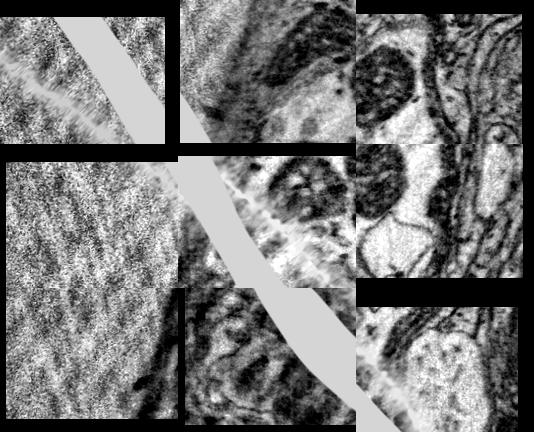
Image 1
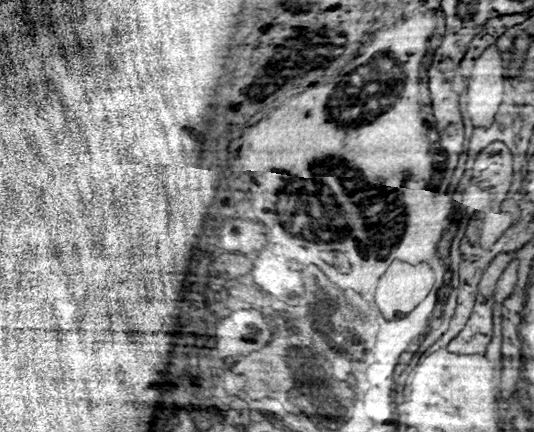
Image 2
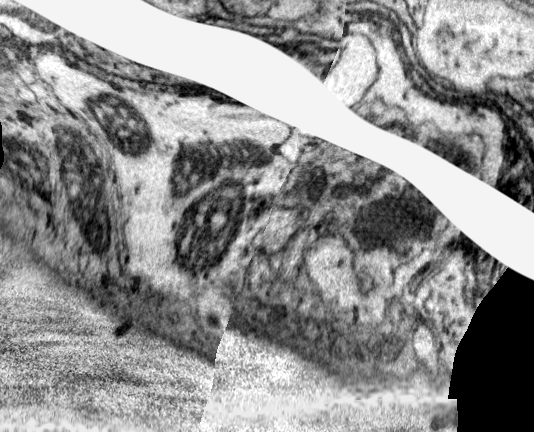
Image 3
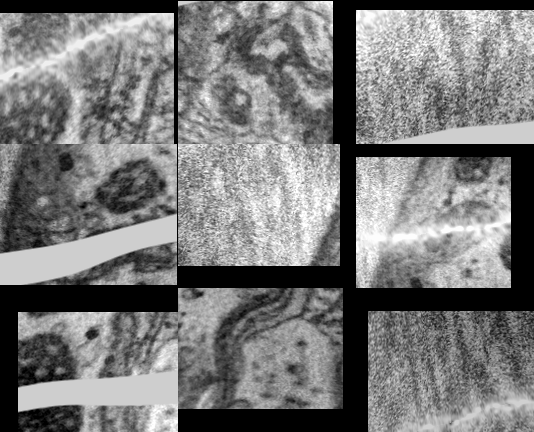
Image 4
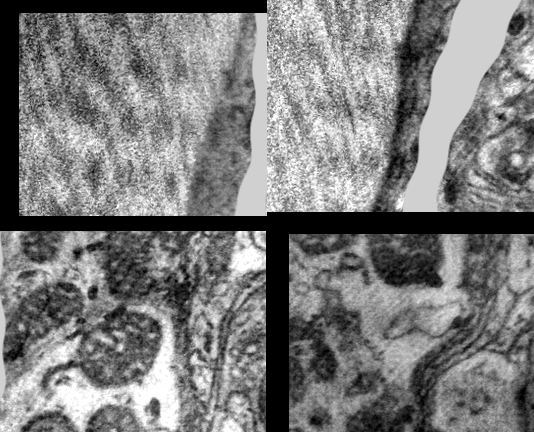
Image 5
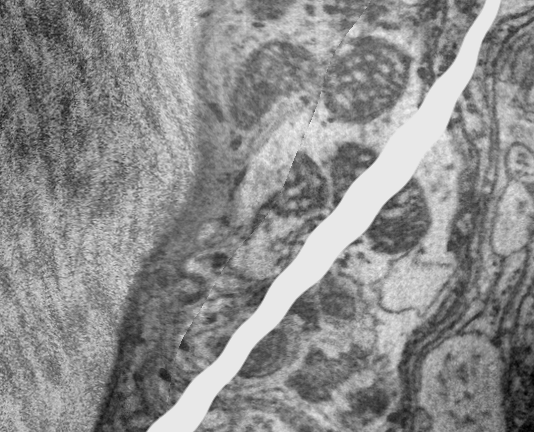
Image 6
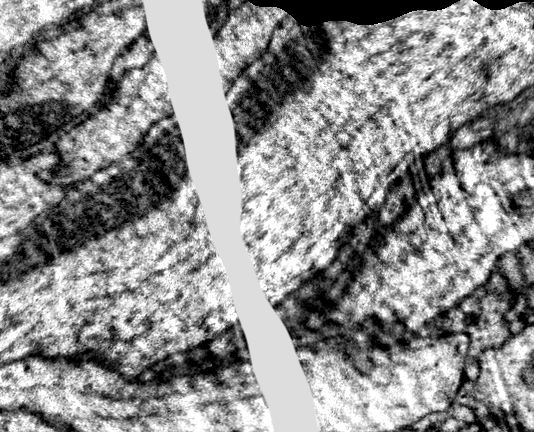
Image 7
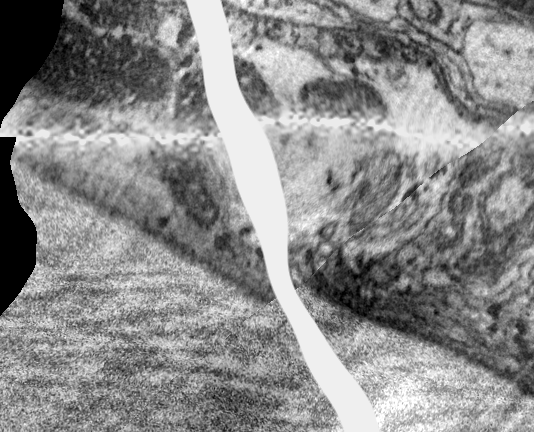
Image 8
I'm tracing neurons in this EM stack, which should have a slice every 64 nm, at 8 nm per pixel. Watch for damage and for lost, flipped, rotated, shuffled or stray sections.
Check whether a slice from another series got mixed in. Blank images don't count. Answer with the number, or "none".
7

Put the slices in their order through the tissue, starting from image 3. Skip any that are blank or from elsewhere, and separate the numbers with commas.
3, 2, 1, 6, 5, 4, 8

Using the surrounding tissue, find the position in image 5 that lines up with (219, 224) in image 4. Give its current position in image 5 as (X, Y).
(281, 185)

